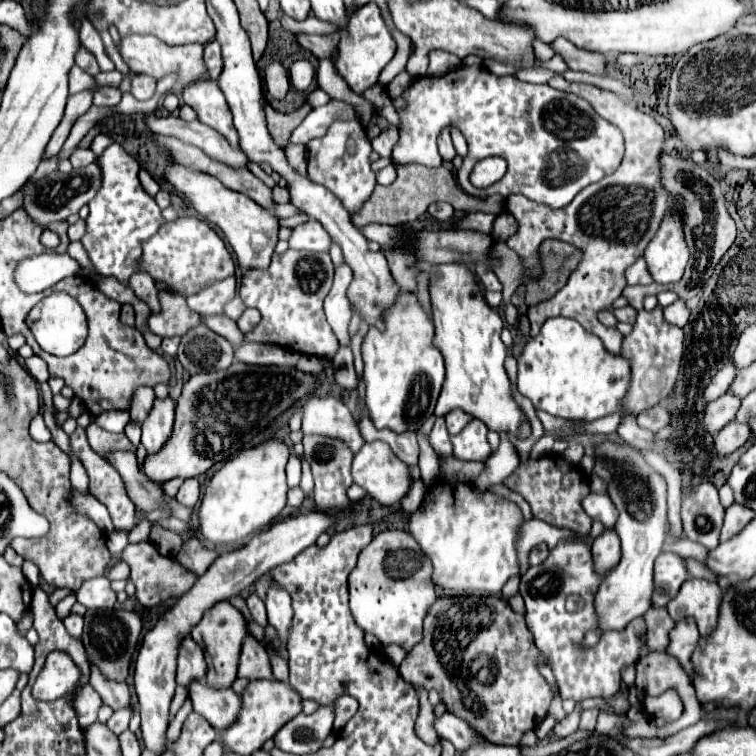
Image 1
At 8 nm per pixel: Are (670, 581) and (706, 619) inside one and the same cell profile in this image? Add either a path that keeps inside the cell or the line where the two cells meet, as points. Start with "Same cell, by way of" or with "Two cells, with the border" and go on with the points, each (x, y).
Two cells, with the border (666, 608), (666, 605), (680, 591), (684, 581), (689, 579), (689, 576)

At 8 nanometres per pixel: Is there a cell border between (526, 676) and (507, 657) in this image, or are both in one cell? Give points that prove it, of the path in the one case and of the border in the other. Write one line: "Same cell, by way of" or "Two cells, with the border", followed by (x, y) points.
Same cell, by way of (523, 663)

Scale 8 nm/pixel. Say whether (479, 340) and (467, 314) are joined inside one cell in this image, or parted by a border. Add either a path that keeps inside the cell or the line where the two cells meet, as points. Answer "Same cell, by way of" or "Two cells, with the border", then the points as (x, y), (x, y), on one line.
Same cell, by way of (474, 327)

